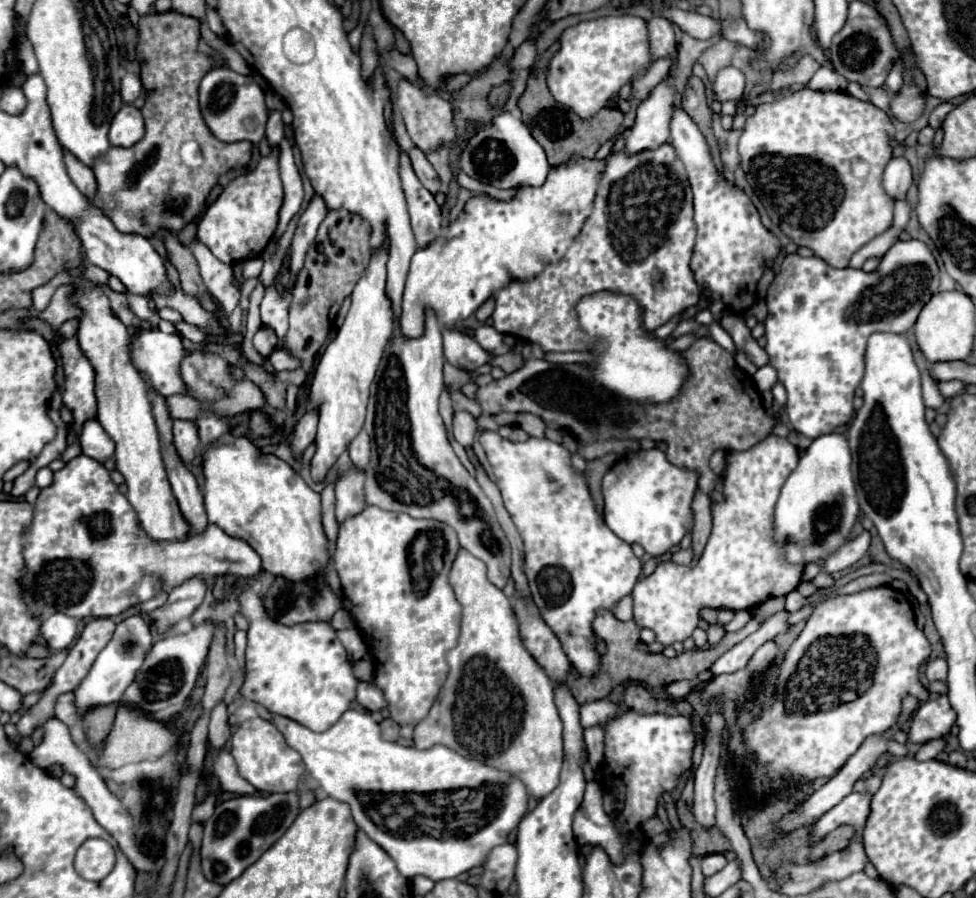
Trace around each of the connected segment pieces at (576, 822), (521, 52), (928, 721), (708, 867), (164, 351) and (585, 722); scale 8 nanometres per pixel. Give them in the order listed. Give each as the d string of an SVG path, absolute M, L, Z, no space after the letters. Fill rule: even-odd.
M589 781L585 787L585 797L573 817L573 833L579 845L599 845L603 847L611 861L621 863L625 859L623 843L611 817L603 809L603 791L595 781Z
M529 39L515 51L513 59L509 61L509 67L511 69L529 69L535 63L535 55L537 55L537 39Z
M945 695L937 699L929 699L917 707L911 719L911 727L907 733L909 743L927 743L931 739L945 737L953 723L957 719L957 713L951 709L949 701Z
M711 853L711 855L705 855L705 857L701 859L701 867L703 867L703 875L705 875L705 877L715 875L715 873L721 871L725 865L727 865L727 859L725 859L725 855L721 855L721 853Z
M151 329L151 331L141 331L135 335L133 339L133 361L135 367L149 377L149 385L153 389L157 389L159 393L163 393L165 397L169 395L187 395L189 389L185 385L185 381L181 379L181 361L187 357L187 349L183 347L181 339L177 335L167 335L161 333L159 329Z
M603 699L579 705L579 719L581 719L583 727L591 727L595 723L605 725L605 721L615 717L615 715L617 715L617 705L603 701Z

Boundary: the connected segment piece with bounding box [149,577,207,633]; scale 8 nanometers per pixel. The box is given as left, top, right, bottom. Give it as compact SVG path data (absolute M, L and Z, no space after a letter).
M191 577L181 585L169 589L169 597L165 605L149 611L151 625L157 633L167 633L175 623L185 617L191 617L193 611L201 605L207 591L205 577Z

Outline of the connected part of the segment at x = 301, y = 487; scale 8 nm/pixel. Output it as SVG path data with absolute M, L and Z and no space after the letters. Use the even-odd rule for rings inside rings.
M227 431L217 441L205 445L203 477L203 503L209 523L219 525L223 531L235 537L243 537L259 553L265 571L283 575L291 581L303 581L303 577L311 577L311 573L325 571L327 537L321 525L321 497L291 465L271 453L261 453L245 435L235 437L231 431Z

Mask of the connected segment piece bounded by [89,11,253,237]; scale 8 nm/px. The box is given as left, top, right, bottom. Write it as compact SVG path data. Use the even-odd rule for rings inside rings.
M169 11L169 13L153 13L139 21L137 59L143 61L141 81L145 89L151 91L151 95L145 101L145 107L141 109L145 117L145 135L129 149L111 147L105 155L93 161L97 193L93 199L89 199L89 203L101 209L113 221L113 225L123 233L137 233L143 237L157 235L159 229L171 229L171 233L179 233L189 221L193 221L199 215L199 211L205 205L205 197L217 185L219 175L233 167L243 167L251 159L253 145L249 141L223 143L213 137L213 133L207 129L201 117L197 89L203 75L209 69L213 69L213 61L197 51L197 41L199 41L199 21L193 17Z

